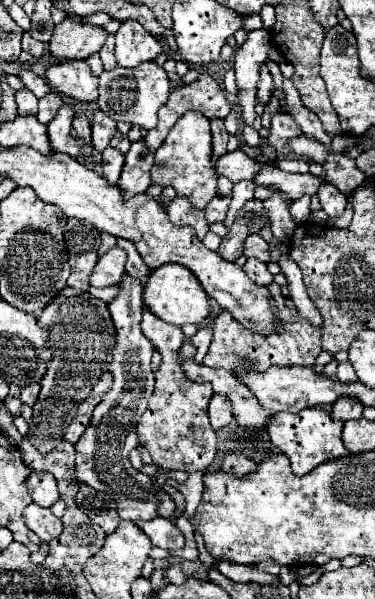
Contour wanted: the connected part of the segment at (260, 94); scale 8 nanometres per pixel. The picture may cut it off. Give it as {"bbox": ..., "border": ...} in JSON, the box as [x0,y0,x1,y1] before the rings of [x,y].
{"bbox":[257,64,275,104],"border":[[[263,64],[263,66],[261,66],[261,78],[259,78],[259,84],[257,84],[257,98],[259,98],[263,104],[267,104],[269,98],[271,98],[271,94],[273,94],[273,90],[275,90],[273,78],[271,78],[267,66]]]}

